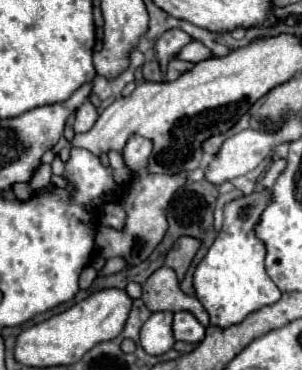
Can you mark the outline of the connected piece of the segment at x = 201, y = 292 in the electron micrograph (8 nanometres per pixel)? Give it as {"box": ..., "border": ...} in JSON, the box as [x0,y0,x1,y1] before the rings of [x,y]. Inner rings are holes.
{"box":[195,189,281,327],"border":[[[271,189],[241,195],[223,207],[223,227],[217,233],[207,255],[199,261],[195,269],[195,293],[201,305],[211,317],[211,325],[229,327],[243,321],[249,313],[275,303],[281,297],[277,287],[271,287],[271,279],[265,273],[265,245],[257,237],[257,225],[261,213],[271,201]]]}

